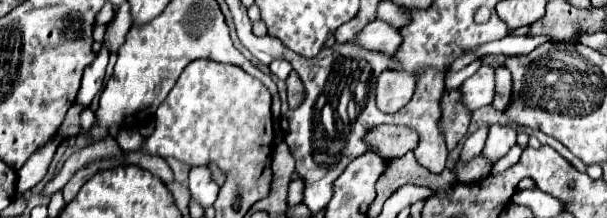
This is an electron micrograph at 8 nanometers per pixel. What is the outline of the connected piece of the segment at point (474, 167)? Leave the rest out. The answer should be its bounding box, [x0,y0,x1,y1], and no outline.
[455,156,491,182]

